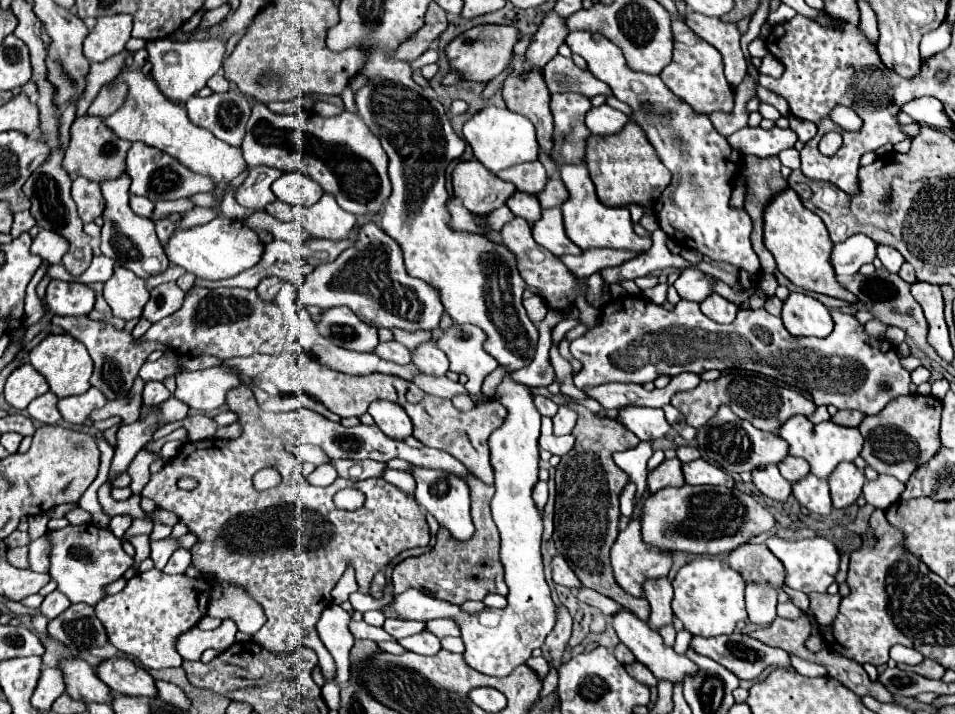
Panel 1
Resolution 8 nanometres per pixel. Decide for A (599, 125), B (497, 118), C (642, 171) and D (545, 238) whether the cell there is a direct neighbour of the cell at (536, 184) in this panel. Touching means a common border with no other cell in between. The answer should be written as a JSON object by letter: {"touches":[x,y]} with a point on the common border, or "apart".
{"A":"apart","B":{"touches":[517,164]},"C":"apart","D":"apart"}

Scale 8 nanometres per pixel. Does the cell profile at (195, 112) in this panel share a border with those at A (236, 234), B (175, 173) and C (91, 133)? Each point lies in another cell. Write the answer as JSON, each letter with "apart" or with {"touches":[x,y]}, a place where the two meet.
{"A":"apart","B":"apart","C":"apart"}

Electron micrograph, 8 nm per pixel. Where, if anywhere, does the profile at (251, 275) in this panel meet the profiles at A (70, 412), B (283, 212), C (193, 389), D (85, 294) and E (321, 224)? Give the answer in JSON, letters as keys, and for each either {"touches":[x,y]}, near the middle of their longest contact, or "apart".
{"A":"apart","B":"apart","C":"apart","D":"apart","E":"apart"}

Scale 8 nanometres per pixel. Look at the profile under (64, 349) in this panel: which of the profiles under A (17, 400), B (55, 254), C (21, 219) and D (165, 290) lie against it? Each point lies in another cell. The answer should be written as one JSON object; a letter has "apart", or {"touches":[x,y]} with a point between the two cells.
{"A":{"touches":[40,373]},"B":"apart","C":"apart","D":"apart"}

